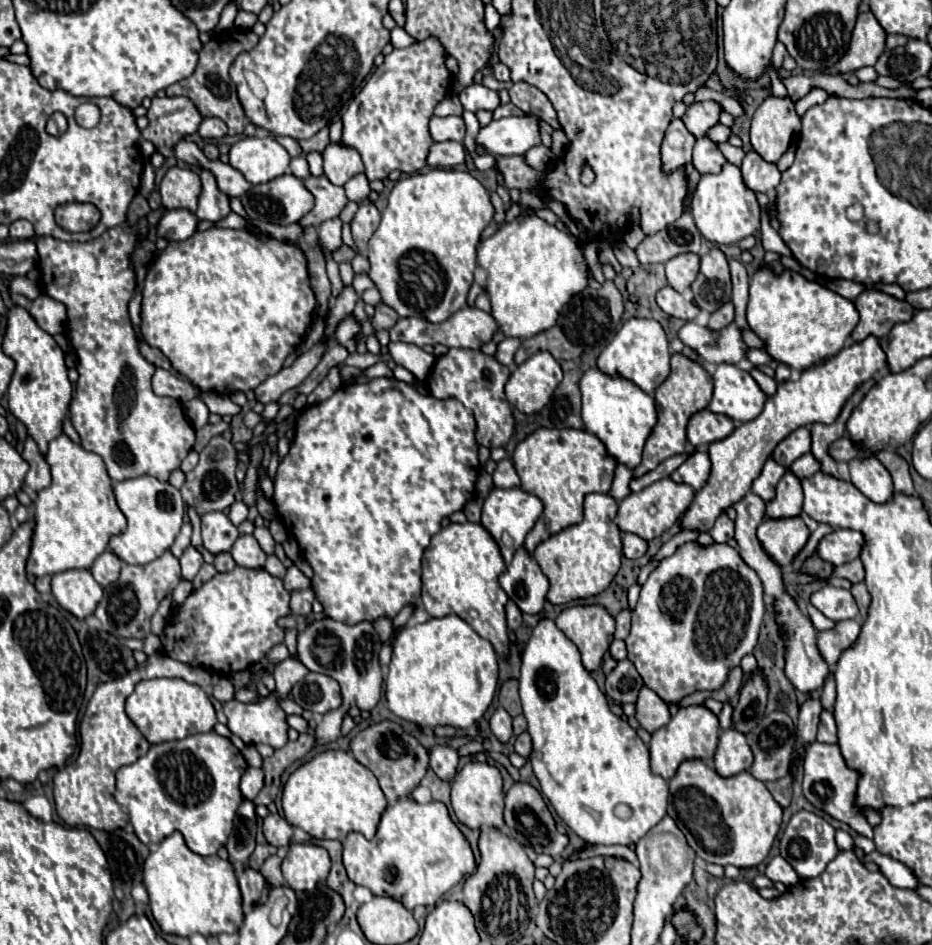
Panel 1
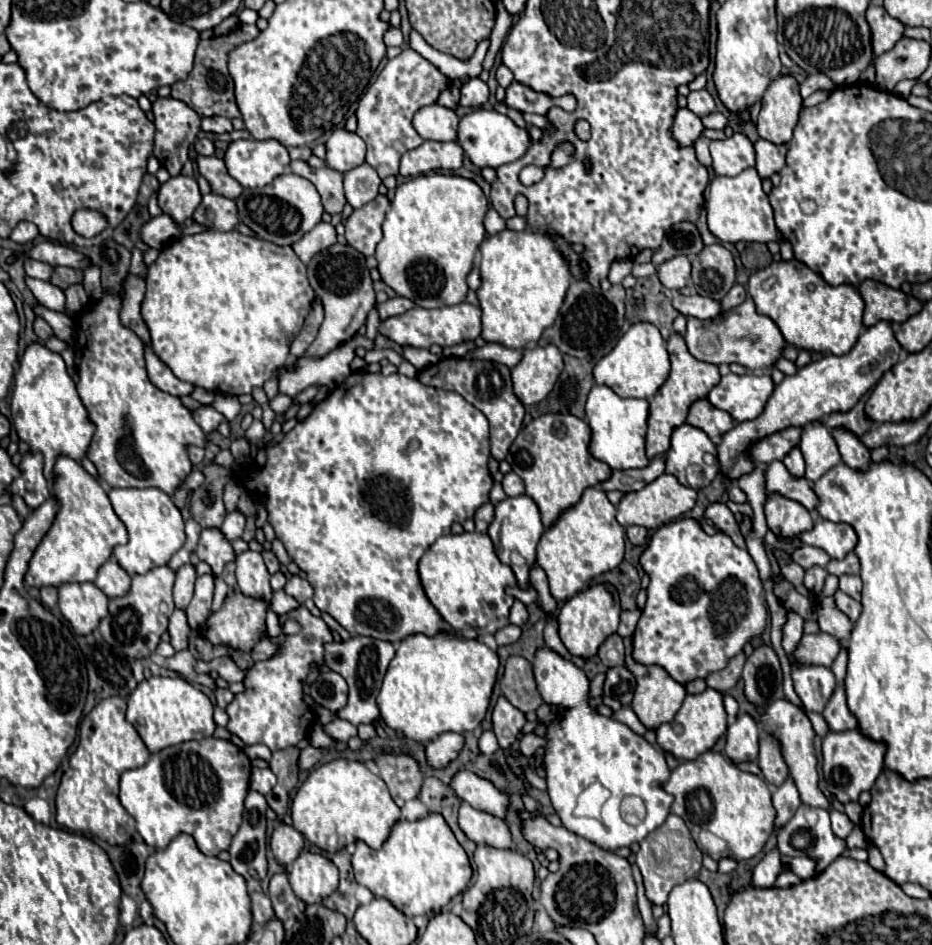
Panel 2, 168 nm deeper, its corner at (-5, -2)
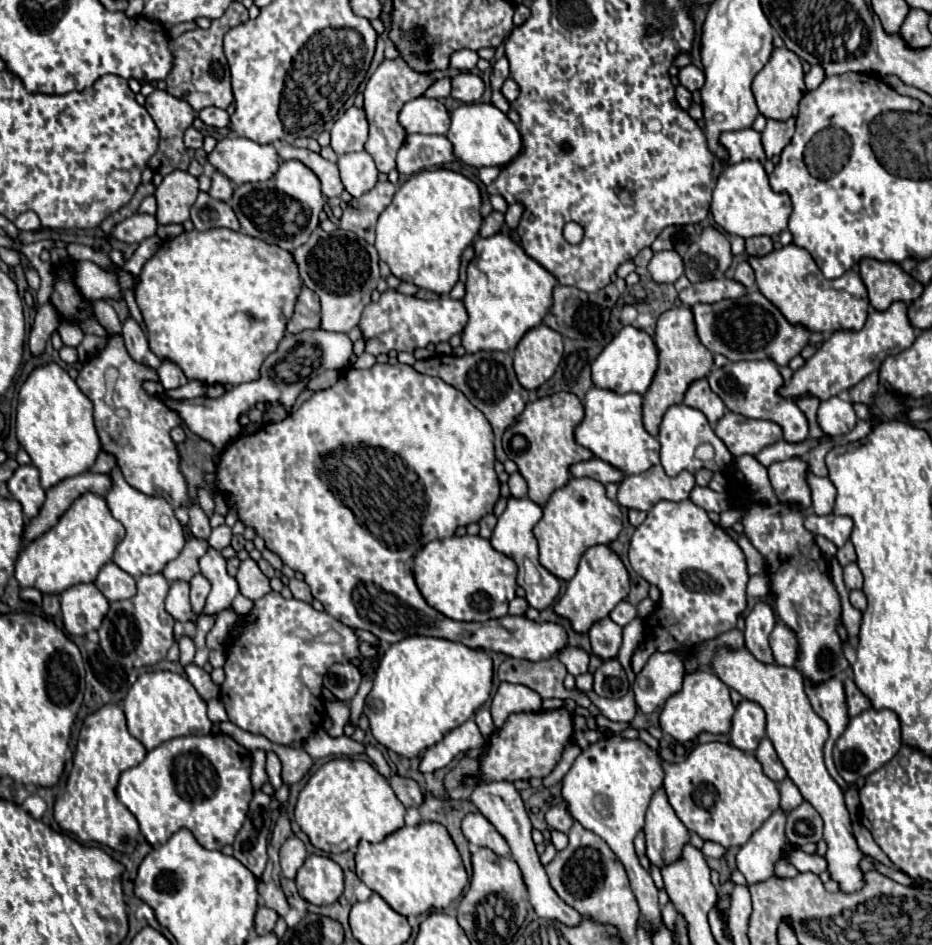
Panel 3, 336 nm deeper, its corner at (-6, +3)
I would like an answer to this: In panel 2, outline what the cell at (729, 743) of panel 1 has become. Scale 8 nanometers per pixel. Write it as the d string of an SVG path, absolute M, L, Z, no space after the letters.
M749 715L737 717L733 725L727 729L727 745L725 755L733 763L745 763L745 761L757 761L759 753L759 739L757 739L757 725Z

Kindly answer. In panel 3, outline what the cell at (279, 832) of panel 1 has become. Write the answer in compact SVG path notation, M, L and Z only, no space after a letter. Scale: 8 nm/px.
M290 836L290 840L286 840L280 848L280 864L282 864L282 874L290 880L294 880L298 868L304 864L306 860L306 846L302 840L298 840L296 836Z

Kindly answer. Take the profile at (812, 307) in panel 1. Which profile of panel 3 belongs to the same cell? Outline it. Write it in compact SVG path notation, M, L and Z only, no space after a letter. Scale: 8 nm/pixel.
M796 244L772 250L766 256L750 256L748 262L756 272L758 290L778 306L792 324L804 324L808 330L824 334L832 334L836 330L858 330L864 326L870 300L858 272L848 270L840 278L828 280L822 276L812 256Z

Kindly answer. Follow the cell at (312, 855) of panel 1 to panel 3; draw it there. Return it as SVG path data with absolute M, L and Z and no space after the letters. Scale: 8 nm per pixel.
M308 856L296 876L300 896L316 906L334 904L344 892L342 868L324 856Z

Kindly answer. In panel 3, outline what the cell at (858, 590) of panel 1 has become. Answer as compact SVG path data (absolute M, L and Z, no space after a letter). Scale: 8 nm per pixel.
M852 562L844 568L844 584L848 590L860 590L862 588L862 572L860 572L856 562Z

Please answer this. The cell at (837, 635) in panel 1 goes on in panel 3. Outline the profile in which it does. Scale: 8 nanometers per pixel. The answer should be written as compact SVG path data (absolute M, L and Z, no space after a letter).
M778 622L774 626L774 632L770 632L770 648L778 664L794 666L794 660L798 656L798 642L794 632L790 632L790 628L786 628L782 622Z

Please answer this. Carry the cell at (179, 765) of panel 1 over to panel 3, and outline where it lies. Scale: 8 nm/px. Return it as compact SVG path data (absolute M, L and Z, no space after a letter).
M222 732L206 736L182 736L160 744L158 748L150 750L138 766L124 770L116 788L116 796L136 816L140 832L152 846L164 844L174 832L188 828L204 848L222 850L226 844L234 842L238 830L246 820L248 804L252 800L250 768L252 754L234 738Z

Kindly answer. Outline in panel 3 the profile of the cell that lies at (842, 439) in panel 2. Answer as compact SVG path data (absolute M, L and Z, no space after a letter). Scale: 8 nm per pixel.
M840 396L822 400L816 418L818 418L818 426L830 436L846 434L856 426L856 414L852 404Z

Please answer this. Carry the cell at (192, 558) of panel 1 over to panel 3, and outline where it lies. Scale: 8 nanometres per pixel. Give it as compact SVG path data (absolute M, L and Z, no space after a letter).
M174 582L170 586L168 598L166 598L166 612L178 622L190 622L190 620L196 622L198 620L196 612L190 606L188 592L190 592L190 584L188 582Z

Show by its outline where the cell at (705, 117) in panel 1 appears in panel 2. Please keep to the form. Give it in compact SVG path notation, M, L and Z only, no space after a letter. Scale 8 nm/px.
M703 89L703 91L691 91L689 97L687 97L687 101L689 101L687 107L689 107L699 119L703 119L703 117L707 117L707 115L711 115L711 113L717 111L713 97L711 97L705 89Z

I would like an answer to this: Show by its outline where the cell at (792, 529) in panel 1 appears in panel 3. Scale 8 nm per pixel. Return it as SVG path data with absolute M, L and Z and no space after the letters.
M788 458L782 462L774 462L768 466L770 482L774 494L780 502L798 502L802 510L806 510L810 500L810 486L808 486L808 462L802 458Z

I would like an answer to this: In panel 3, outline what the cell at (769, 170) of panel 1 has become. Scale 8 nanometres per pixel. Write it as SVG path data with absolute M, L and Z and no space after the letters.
M788 118L788 120L768 120L764 132L762 132L762 144L764 144L764 150L766 150L766 156L772 158L776 154L782 152L782 148L792 140L794 136L794 124L796 124L796 118Z

